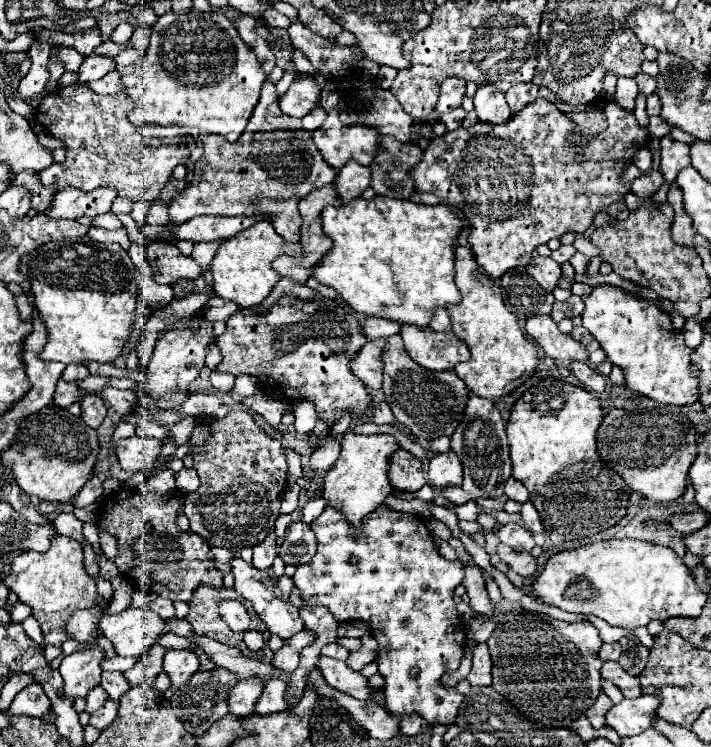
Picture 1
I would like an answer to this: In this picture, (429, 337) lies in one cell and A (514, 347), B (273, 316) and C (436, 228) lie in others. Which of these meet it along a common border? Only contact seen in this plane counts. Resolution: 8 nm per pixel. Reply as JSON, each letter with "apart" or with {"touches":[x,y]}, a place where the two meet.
{"A":{"touches":[467,348]},"B":"apart","C":{"touches":[414,325]}}

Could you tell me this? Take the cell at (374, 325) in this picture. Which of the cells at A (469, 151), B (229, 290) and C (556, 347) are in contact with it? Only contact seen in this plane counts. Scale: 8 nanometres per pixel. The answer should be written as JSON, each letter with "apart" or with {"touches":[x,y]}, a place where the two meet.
{"A":"apart","B":"apart","C":"apart"}

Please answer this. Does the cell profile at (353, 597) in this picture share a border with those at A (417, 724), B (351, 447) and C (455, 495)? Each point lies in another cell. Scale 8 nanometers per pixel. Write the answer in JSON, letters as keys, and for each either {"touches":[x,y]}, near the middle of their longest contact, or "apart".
{"A":{"touches":[420,717]},"B":{"touches":[347,518]},"C":"apart"}

